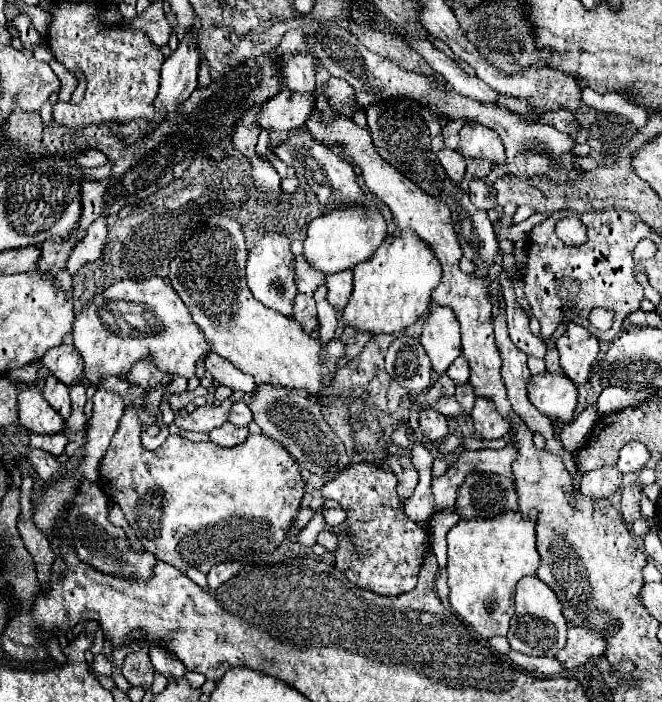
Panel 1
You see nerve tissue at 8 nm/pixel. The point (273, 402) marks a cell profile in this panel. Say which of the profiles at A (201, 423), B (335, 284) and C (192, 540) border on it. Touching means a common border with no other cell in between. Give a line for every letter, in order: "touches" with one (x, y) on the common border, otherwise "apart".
A: apart
B: apart
C: touches (282, 444)

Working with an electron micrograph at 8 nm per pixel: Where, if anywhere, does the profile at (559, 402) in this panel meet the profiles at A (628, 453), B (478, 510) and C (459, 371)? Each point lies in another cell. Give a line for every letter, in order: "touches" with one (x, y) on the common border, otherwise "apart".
A: apart
B: apart
C: apart

